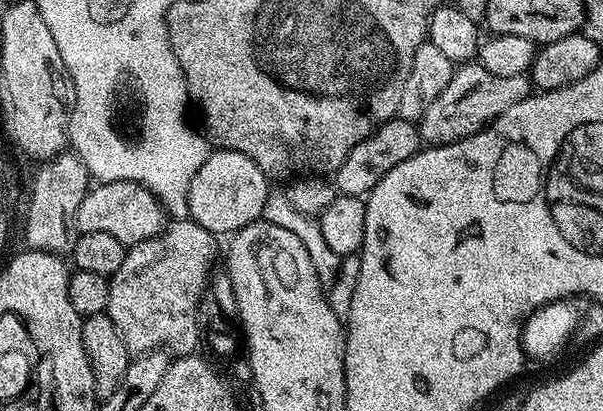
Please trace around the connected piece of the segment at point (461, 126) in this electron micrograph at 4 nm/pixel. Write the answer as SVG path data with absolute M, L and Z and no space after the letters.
M464 64L453 73L450 84L442 88L442 96L426 108L426 112L418 120L421 143L428 146L449 146L463 138L469 138L483 130L495 118L502 116L506 108L514 108L530 93L530 82L525 75L494 76L494 72L486 72L479 64Z

